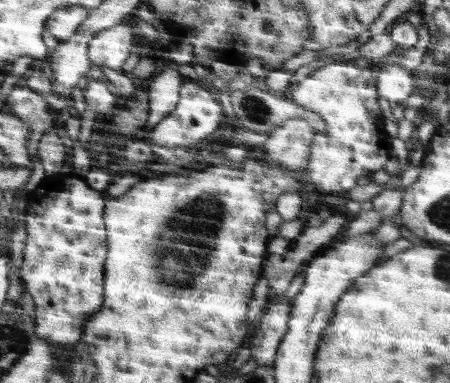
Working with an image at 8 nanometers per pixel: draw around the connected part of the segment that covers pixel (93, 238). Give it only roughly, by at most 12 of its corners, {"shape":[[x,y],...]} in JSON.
{"shape":[[72,174],[29,197],[20,277],[36,335],[74,346],[103,307],[104,197]]}

